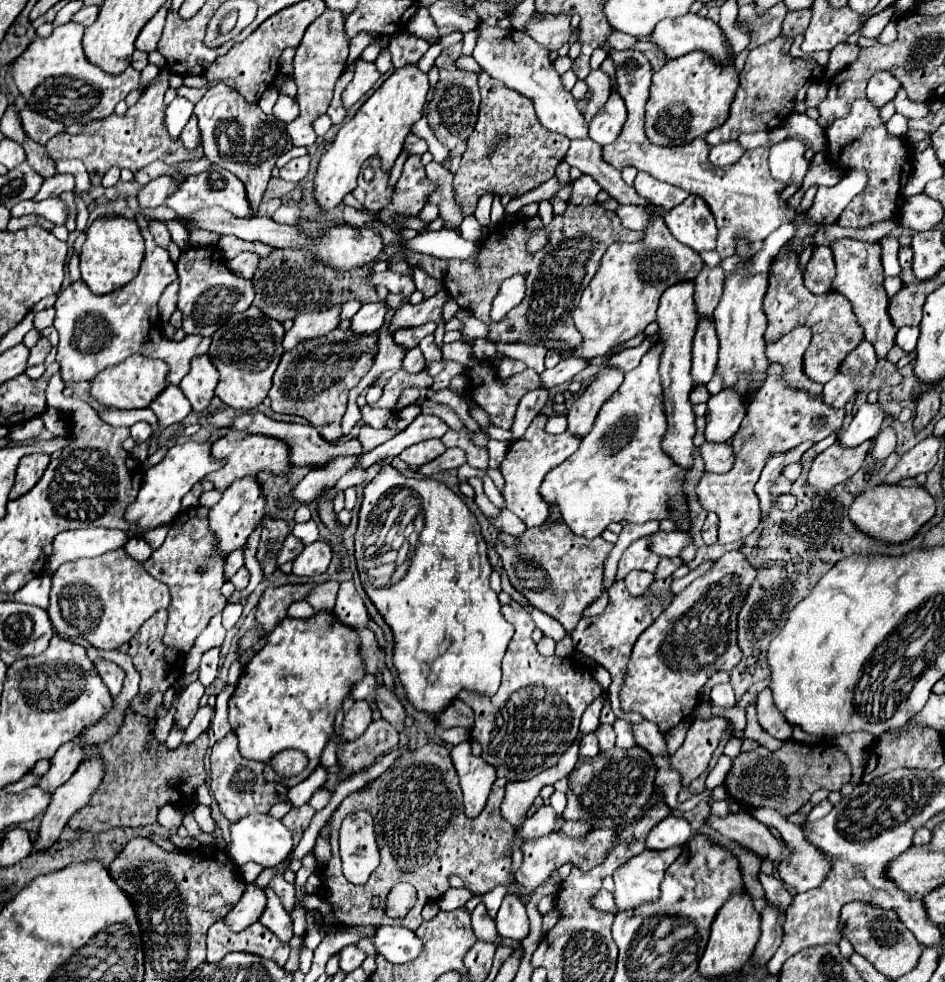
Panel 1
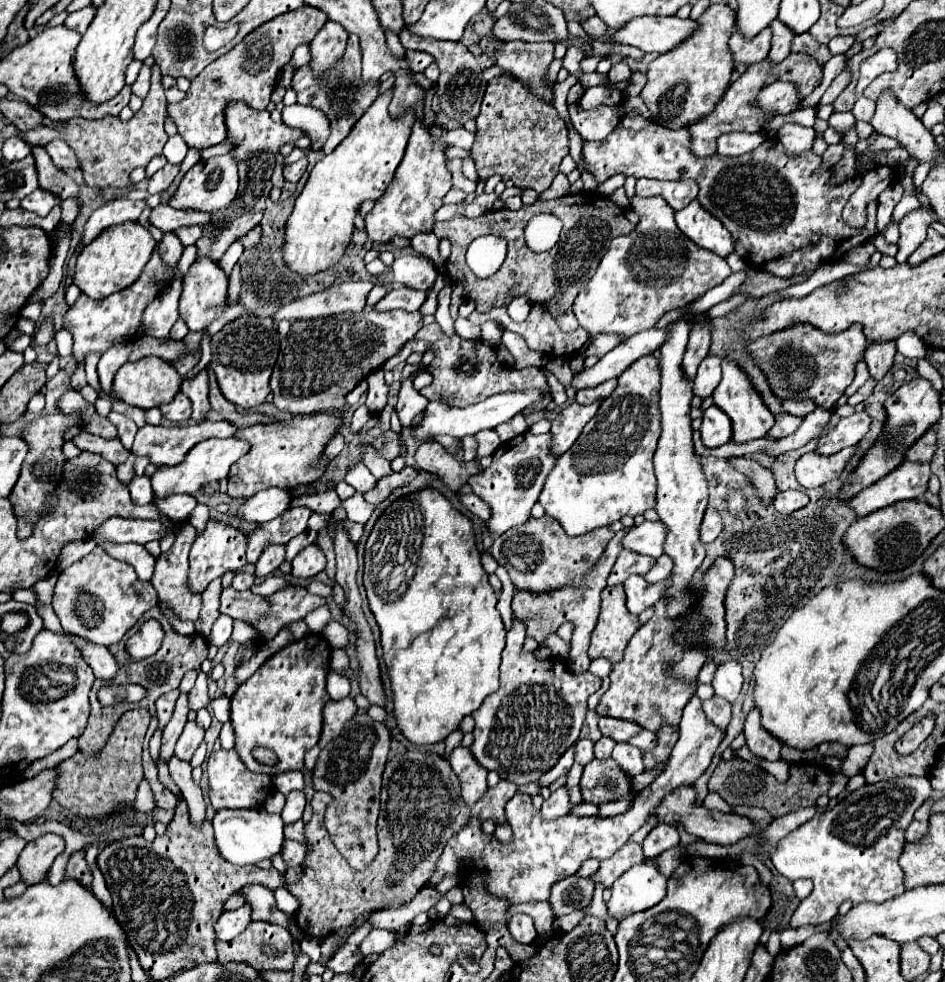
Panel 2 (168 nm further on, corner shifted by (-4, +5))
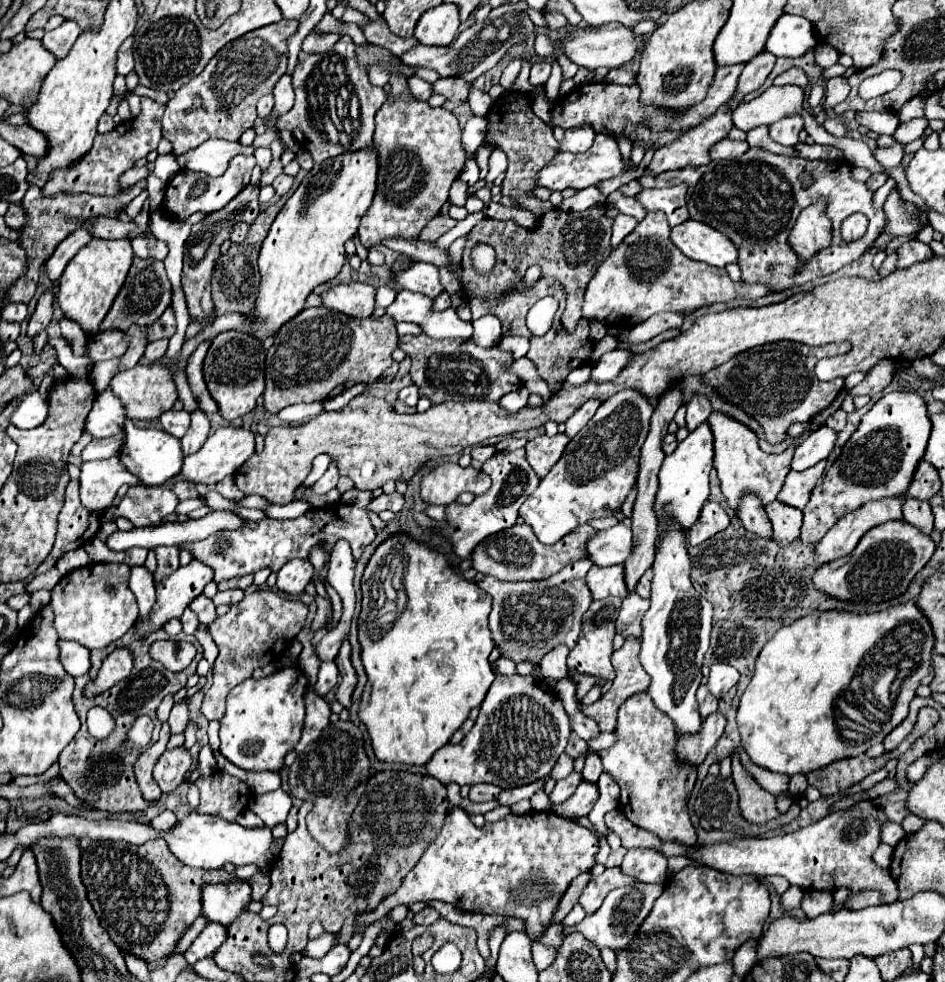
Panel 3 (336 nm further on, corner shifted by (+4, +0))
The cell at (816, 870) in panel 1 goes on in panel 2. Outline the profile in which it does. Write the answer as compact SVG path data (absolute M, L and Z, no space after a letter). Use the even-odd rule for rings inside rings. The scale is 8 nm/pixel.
M795 880L793 882L793 896L797 900L807 898L811 894L811 890L813 890L813 882L811 880Z

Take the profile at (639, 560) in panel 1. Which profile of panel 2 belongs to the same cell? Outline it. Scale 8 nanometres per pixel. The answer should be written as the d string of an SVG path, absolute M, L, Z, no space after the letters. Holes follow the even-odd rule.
M621 550L621 554L619 554L619 558L615 562L615 568L611 568L607 584L609 586L623 584L627 580L627 576L631 576L631 574L645 576L651 570L653 564L655 564L653 558L647 558L643 554L635 554L631 550Z

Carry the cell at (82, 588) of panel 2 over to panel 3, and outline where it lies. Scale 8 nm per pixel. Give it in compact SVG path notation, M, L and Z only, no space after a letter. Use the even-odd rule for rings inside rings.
M95 563L91 567L79 567L63 575L63 579L51 589L49 607L55 613L55 629L61 639L71 639L87 649L103 649L111 641L123 637L129 627L139 619L135 595L127 587L129 565L125 563ZM113 585L115 593L105 593L105 587Z

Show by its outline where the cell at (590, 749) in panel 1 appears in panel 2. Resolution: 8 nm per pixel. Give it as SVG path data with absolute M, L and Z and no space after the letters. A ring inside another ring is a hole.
M587 738L579 740L575 744L575 762L581 764L581 766L585 766L591 760L593 760L593 742L587 740Z

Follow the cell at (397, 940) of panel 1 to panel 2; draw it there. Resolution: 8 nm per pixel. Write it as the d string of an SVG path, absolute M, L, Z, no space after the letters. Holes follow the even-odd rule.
M373 928L367 934L367 938L359 944L359 952L363 956L367 956L367 954L381 954L381 952L385 952L387 948L391 948L395 944L397 944L397 934L395 932Z

